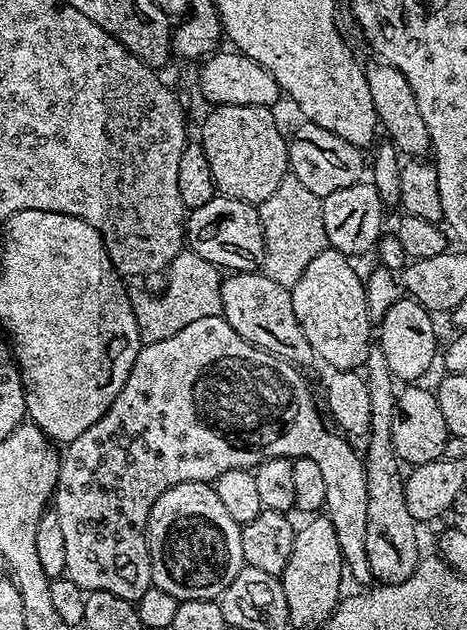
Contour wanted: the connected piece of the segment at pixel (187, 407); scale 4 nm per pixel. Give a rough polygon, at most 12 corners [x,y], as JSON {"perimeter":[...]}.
{"perimeter":[[222,315],[64,445],[65,576],[136,602],[167,489],[311,458],[372,585],[365,461]]}

